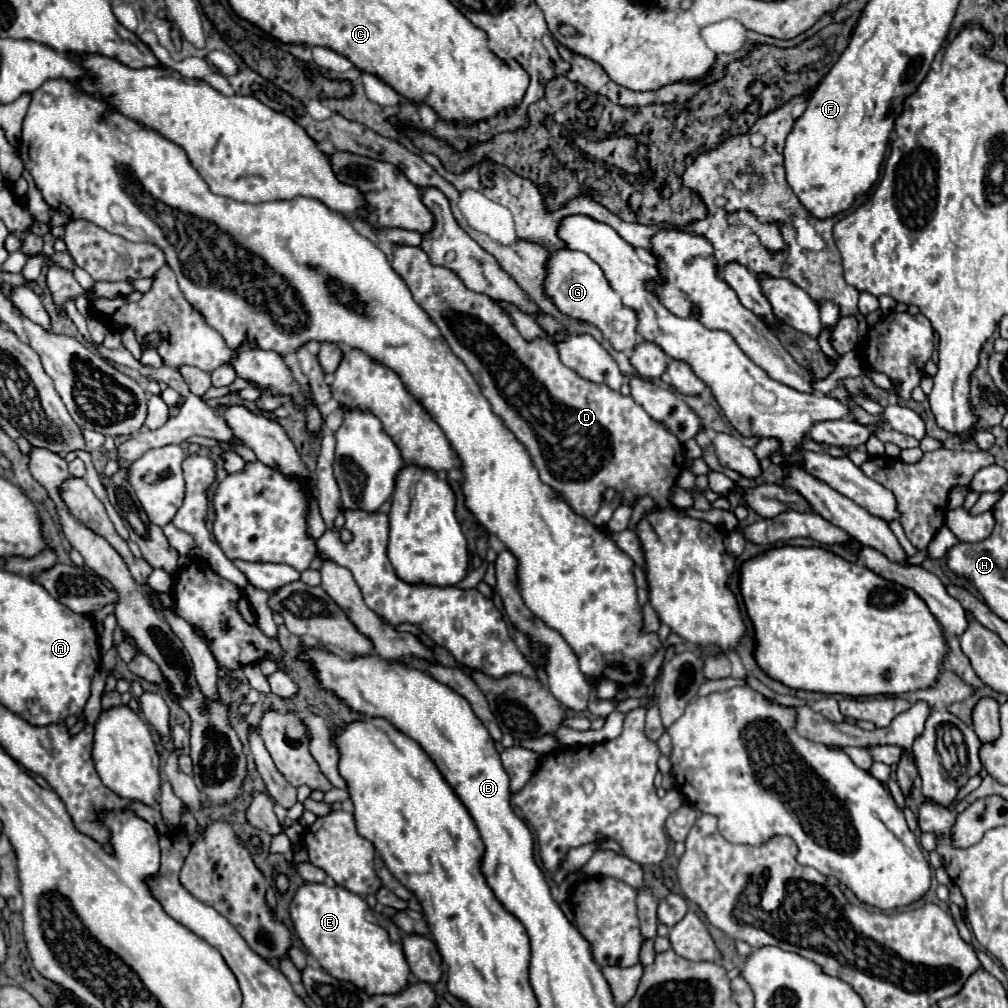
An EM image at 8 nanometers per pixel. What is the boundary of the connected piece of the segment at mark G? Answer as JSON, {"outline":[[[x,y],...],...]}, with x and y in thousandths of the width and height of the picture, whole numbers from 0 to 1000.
{"outline":[[[559,246],[547,252],[545,278],[541,278],[541,292],[553,302],[553,306],[559,312],[592,323],[610,347],[626,349],[634,341],[632,310],[616,300],[616,294],[606,286],[604,278],[600,276],[600,270],[596,270],[596,266],[588,262],[588,258],[584,258],[584,254],[580,254],[578,250]]]}

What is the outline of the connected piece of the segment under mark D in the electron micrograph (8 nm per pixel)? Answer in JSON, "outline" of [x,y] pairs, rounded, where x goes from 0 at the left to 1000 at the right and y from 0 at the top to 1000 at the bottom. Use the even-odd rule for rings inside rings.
{"outline":[[[392,244],[390,268],[406,284],[410,298],[436,323],[445,345],[463,363],[501,425],[523,444],[537,478],[547,482],[568,508],[586,516],[596,502],[600,484],[616,488],[618,500],[640,490],[648,492],[654,504],[664,500],[668,470],[680,458],[678,440],[664,433],[626,393],[576,375],[555,357],[553,345],[545,337],[521,337],[493,298],[465,290],[449,268],[428,262],[426,252],[418,246]]]}

